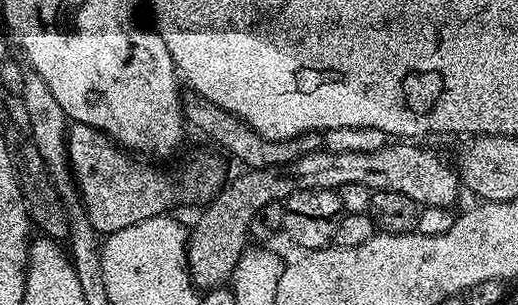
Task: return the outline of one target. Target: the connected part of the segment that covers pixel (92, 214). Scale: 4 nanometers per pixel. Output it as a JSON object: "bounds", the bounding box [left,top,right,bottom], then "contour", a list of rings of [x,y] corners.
{"bounds":[67,123,225,235],"contour":[[[75,123],[67,131],[67,159],[73,180],[87,209],[89,223],[93,223],[96,233],[100,235],[125,231],[125,227],[133,227],[133,223],[141,223],[150,217],[164,216],[174,207],[175,201],[191,201],[194,197],[200,203],[210,201],[225,184],[222,161],[224,158],[219,157],[210,157],[209,154],[203,153],[200,157],[193,158],[184,167],[179,185],[175,185],[169,174],[154,169],[151,166],[154,164],[136,159],[100,129]]]}

